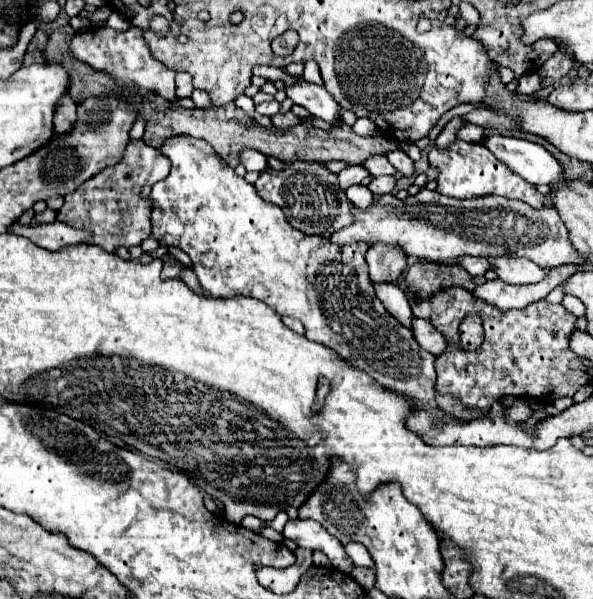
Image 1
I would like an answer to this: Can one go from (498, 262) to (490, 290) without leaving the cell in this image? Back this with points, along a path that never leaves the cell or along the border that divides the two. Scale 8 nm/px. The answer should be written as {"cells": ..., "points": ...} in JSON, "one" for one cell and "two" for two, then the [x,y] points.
{"cells":"two","points":[[499,280],[505,283],[519,285],[540,283],[541,281],[543,281],[543,279],[545,279],[548,270]]}

